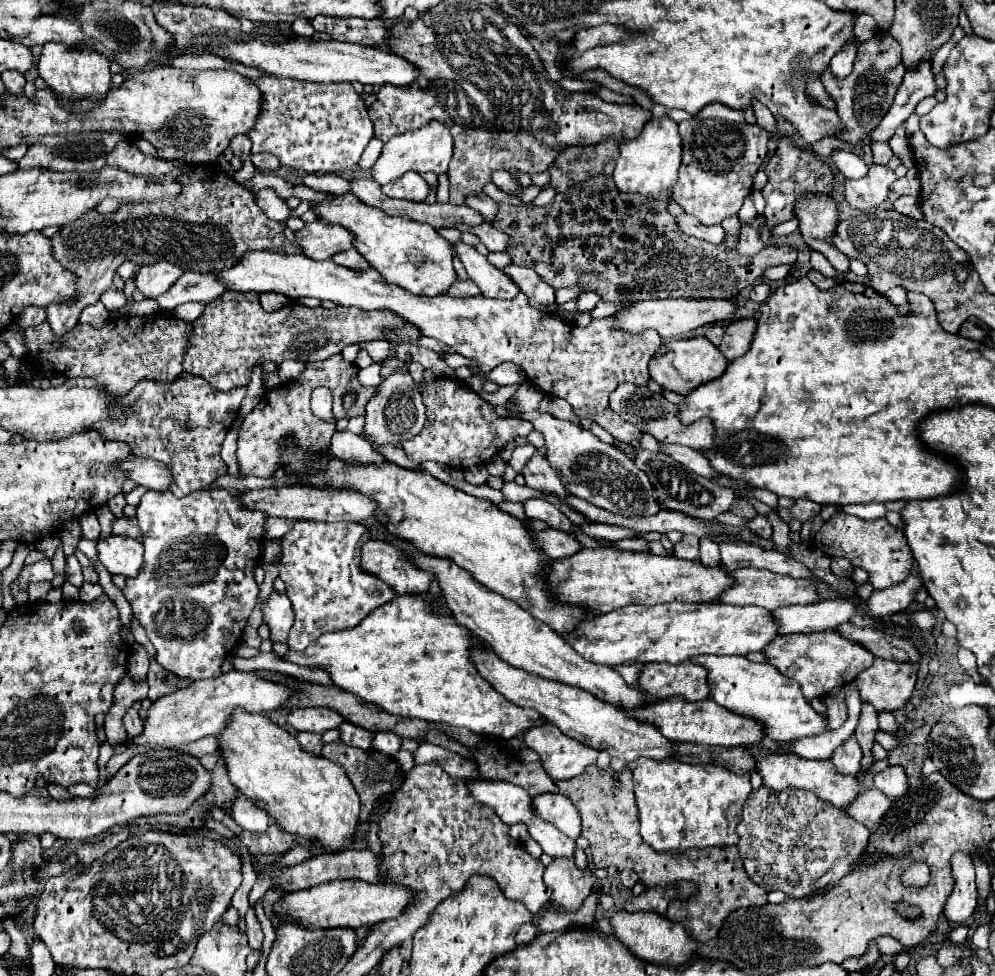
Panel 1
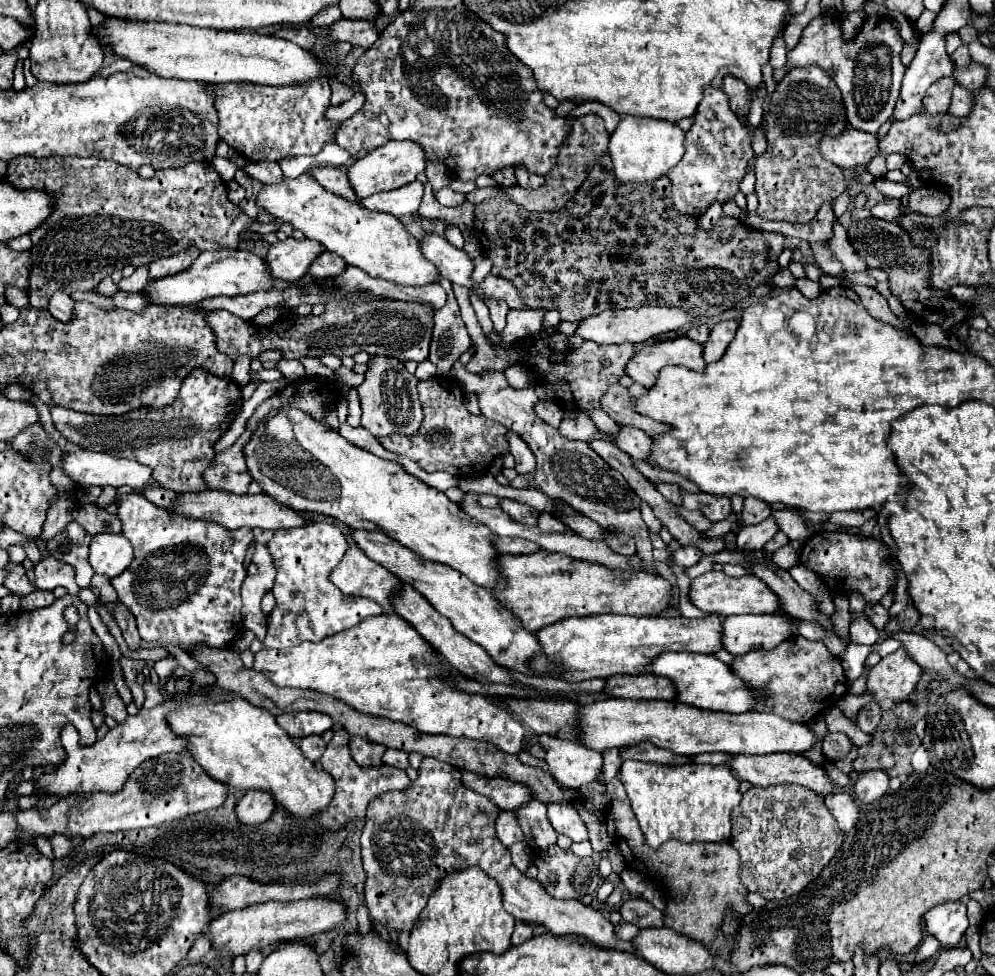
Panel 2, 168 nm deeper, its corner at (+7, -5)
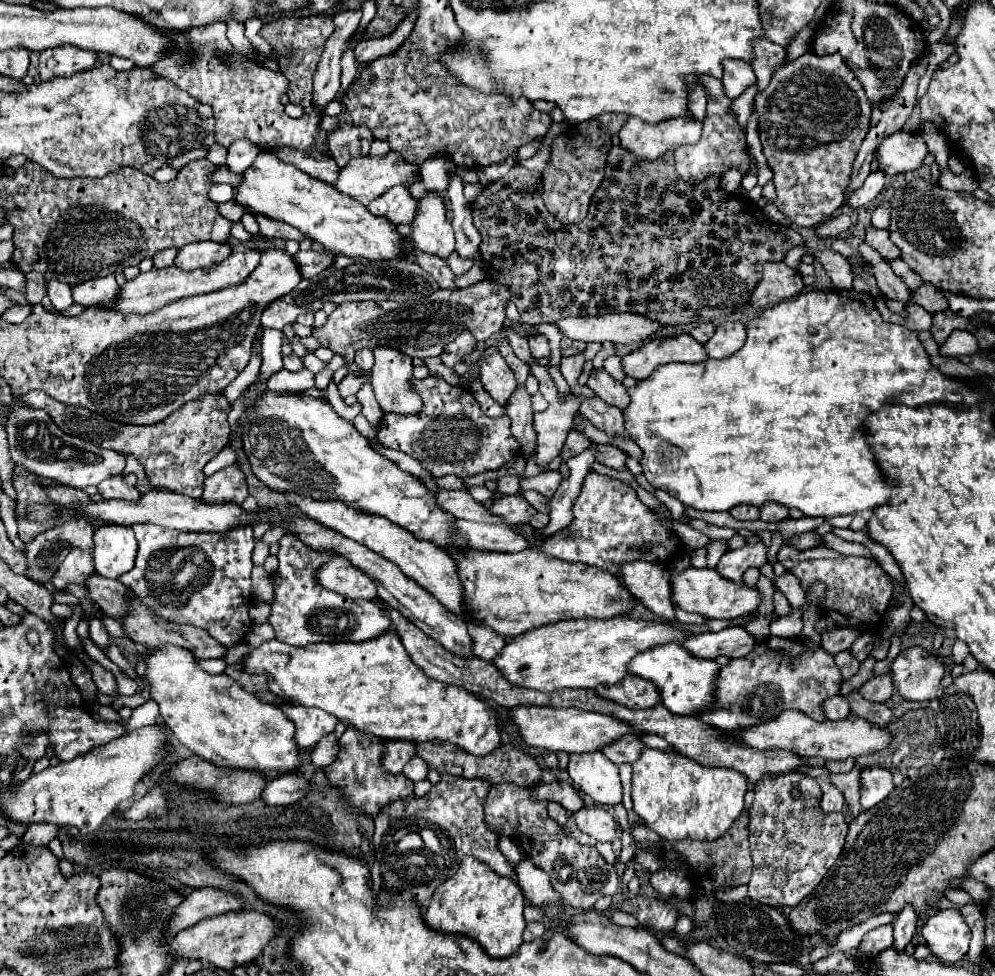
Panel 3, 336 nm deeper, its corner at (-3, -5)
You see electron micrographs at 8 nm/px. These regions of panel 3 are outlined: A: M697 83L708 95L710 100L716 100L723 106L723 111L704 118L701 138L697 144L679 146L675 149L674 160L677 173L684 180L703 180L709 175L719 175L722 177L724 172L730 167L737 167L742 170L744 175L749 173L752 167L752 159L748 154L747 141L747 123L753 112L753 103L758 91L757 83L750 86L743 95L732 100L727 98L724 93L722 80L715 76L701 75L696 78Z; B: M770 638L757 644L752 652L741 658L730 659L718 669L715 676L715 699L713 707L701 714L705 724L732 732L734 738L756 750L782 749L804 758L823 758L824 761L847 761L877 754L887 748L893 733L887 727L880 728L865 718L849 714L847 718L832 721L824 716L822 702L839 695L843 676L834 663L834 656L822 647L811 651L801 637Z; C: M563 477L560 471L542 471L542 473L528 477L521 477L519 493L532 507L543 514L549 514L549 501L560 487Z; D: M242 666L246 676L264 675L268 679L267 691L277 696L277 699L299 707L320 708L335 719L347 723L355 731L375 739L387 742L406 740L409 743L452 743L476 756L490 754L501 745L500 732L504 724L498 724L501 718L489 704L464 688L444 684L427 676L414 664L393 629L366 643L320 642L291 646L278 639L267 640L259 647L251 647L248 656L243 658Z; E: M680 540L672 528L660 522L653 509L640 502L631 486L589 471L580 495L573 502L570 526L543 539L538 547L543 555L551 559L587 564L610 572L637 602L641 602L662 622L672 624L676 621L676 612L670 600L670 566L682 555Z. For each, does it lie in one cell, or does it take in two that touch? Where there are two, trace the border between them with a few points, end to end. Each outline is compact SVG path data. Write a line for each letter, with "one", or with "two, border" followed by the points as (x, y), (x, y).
A: two, border (732, 100), (729, 109), (735, 116), (739, 128), (744, 135)
B: two, border (826, 719), (817, 721), (798, 709), (784, 709), (768, 721), (732, 732)
C: two, border (523, 493), (526, 490), (537, 490), (549, 499)
D: one
E: two, border (669, 566), (660, 562), (651, 563), (645, 560), (627, 562), (620, 569), (620, 580)

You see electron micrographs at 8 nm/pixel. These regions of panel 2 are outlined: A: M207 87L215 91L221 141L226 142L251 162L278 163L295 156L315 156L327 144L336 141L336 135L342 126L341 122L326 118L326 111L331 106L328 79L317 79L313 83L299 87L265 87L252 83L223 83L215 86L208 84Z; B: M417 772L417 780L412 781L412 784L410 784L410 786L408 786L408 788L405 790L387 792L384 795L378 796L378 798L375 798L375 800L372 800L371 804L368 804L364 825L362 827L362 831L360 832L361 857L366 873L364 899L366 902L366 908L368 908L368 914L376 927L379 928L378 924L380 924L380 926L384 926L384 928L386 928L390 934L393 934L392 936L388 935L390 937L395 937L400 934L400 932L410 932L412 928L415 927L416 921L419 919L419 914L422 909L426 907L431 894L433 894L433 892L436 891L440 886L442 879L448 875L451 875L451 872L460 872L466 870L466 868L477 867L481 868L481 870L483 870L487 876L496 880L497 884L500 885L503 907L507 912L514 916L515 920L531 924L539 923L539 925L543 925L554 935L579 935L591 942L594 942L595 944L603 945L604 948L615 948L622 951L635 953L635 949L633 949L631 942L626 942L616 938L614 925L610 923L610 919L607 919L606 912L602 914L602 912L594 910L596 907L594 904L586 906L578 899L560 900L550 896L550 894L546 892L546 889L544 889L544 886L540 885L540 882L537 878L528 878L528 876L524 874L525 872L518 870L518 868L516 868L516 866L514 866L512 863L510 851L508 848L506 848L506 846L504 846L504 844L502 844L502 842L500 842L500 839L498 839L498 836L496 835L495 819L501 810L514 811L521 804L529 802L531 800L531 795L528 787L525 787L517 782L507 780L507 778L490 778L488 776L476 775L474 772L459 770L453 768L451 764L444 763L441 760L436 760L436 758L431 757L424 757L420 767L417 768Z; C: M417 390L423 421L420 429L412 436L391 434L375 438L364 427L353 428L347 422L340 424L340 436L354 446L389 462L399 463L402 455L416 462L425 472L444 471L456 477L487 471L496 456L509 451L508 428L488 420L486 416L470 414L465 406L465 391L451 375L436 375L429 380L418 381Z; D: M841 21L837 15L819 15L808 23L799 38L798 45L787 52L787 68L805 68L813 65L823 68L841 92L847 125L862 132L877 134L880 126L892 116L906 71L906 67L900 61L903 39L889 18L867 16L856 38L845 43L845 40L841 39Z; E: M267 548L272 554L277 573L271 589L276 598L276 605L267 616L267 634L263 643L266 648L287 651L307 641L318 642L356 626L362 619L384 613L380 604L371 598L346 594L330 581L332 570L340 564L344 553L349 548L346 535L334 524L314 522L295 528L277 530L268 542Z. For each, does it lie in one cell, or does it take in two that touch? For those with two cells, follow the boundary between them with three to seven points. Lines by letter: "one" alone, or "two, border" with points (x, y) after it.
A: one
B: two, border (459, 770), (461, 782), (466, 787), (485, 795), (501, 809)
C: two, border (379, 438), (378, 440), (389, 451), (399, 455)
D: one
E: one

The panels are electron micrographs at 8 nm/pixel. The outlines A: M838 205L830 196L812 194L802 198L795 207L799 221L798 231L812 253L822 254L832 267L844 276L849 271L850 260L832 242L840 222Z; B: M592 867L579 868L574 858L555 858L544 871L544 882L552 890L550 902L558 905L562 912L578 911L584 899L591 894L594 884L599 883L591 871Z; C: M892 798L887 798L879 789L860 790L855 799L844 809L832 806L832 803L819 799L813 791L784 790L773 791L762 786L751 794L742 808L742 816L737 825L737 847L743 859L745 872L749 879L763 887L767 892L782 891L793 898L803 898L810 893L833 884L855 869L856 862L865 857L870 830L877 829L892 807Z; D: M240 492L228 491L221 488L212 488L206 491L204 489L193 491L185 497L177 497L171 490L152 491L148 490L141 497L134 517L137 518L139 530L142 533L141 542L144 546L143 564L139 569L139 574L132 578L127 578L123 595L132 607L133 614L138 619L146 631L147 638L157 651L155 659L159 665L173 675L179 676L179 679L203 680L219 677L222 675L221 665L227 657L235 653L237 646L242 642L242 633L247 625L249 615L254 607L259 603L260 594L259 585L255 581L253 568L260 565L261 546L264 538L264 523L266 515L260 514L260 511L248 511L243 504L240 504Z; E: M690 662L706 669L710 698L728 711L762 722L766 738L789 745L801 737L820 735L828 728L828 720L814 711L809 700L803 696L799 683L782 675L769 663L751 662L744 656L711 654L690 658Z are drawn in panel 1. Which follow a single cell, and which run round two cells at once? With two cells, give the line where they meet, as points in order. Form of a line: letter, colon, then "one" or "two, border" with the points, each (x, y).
A: one
B: one
C: two, border (845, 810), (857, 820), (868, 831)
D: one
E: one

